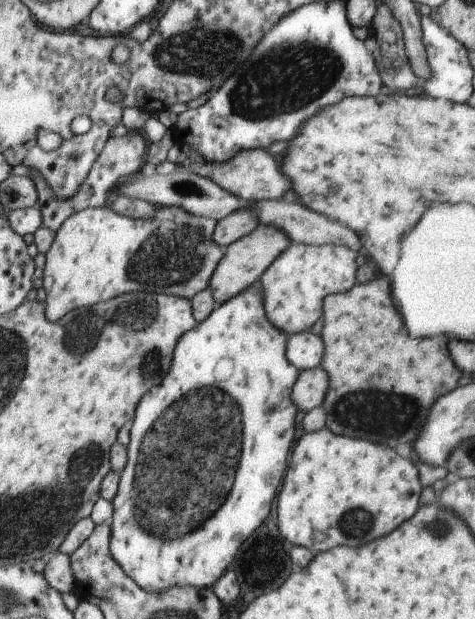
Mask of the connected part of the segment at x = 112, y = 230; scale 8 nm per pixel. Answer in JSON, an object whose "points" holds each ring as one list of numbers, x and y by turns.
{"points":[[108,205,84,209,80,212,74,213,72,217,68,218,68,220,61,225,60,229,55,231,54,242,52,243,50,250,45,254,46,262,45,268,43,269,43,287,46,291,45,317,50,322,60,321,62,316,65,316,65,314,68,314,73,310,84,309,86,306,89,308,93,305,98,305,99,303,102,303,102,300,110,300,110,298,120,296,120,294,126,294,126,292,144,291,149,293,164,293,167,295,191,299,195,294,198,294,198,292,208,288,215,268,225,255,224,249,222,249,221,246,218,246,213,239,217,222,217,220,211,218,185,212,185,210,179,206,156,207,155,213,151,217,139,219,118,214,117,211,113,211]]}

